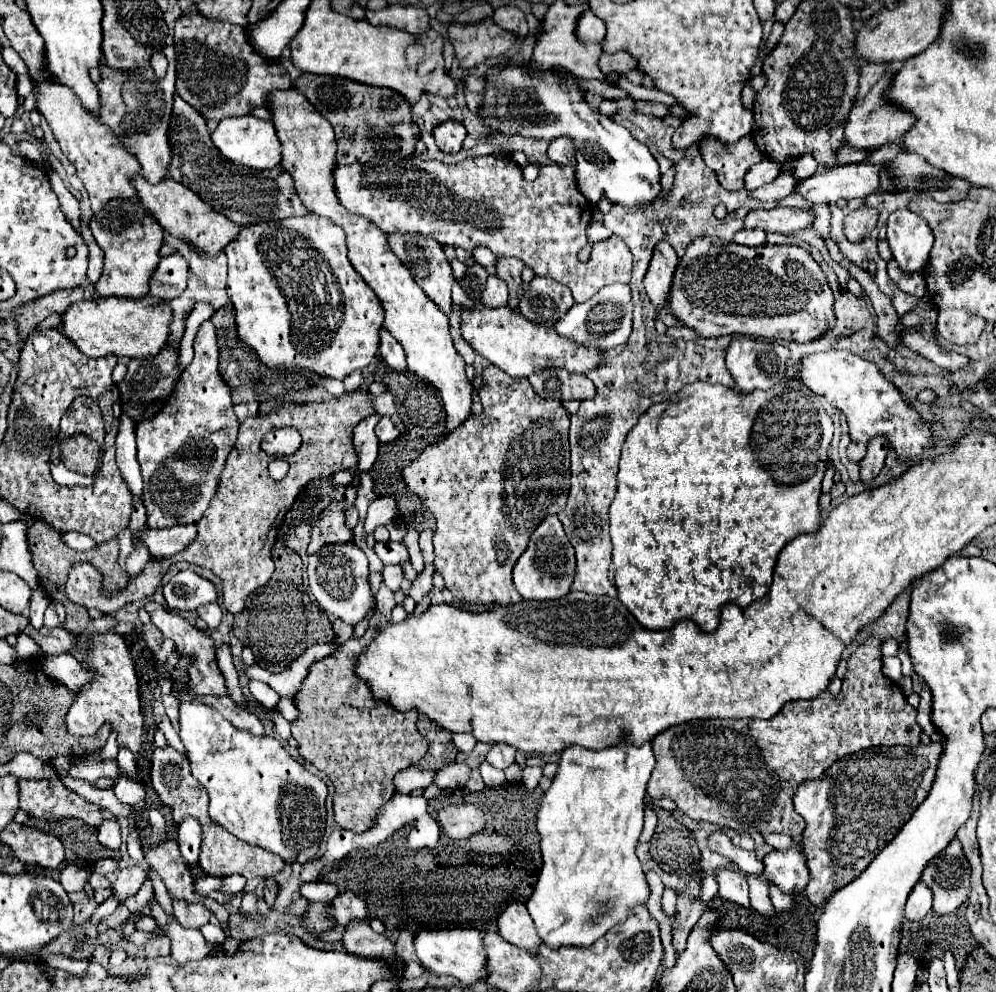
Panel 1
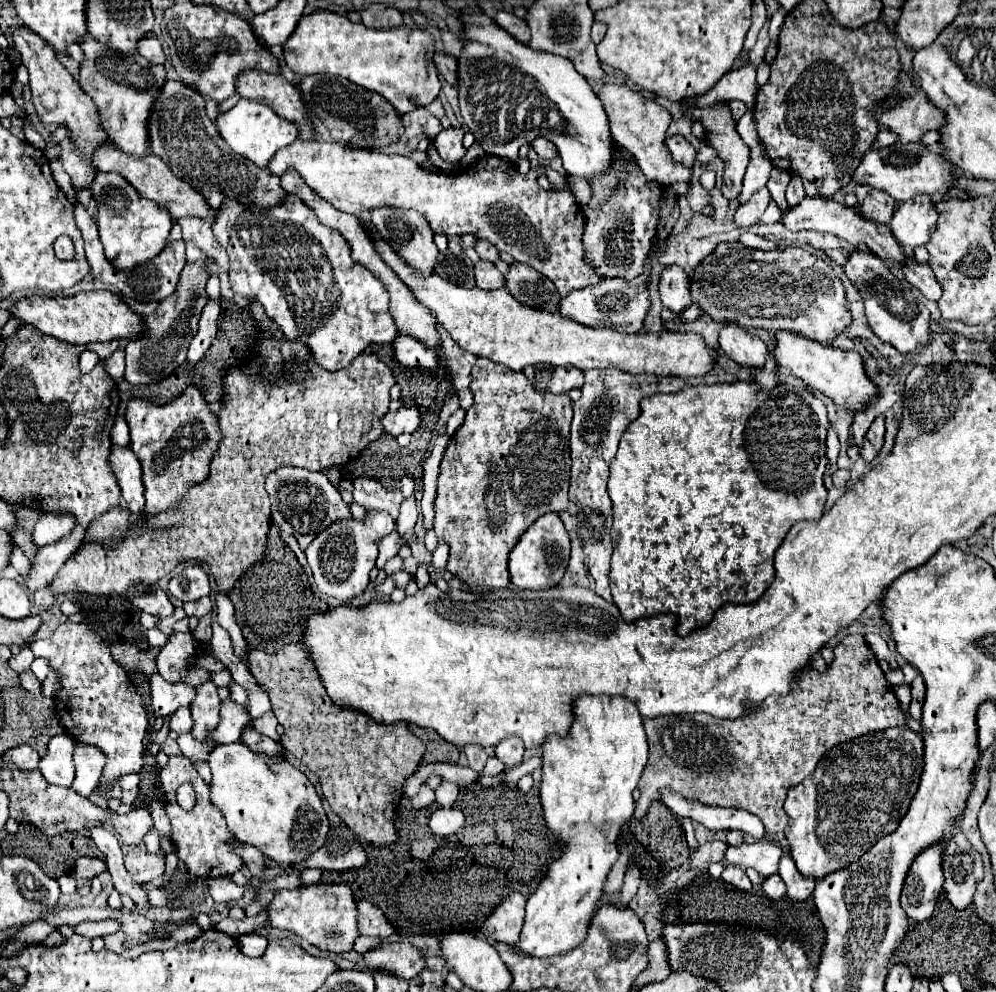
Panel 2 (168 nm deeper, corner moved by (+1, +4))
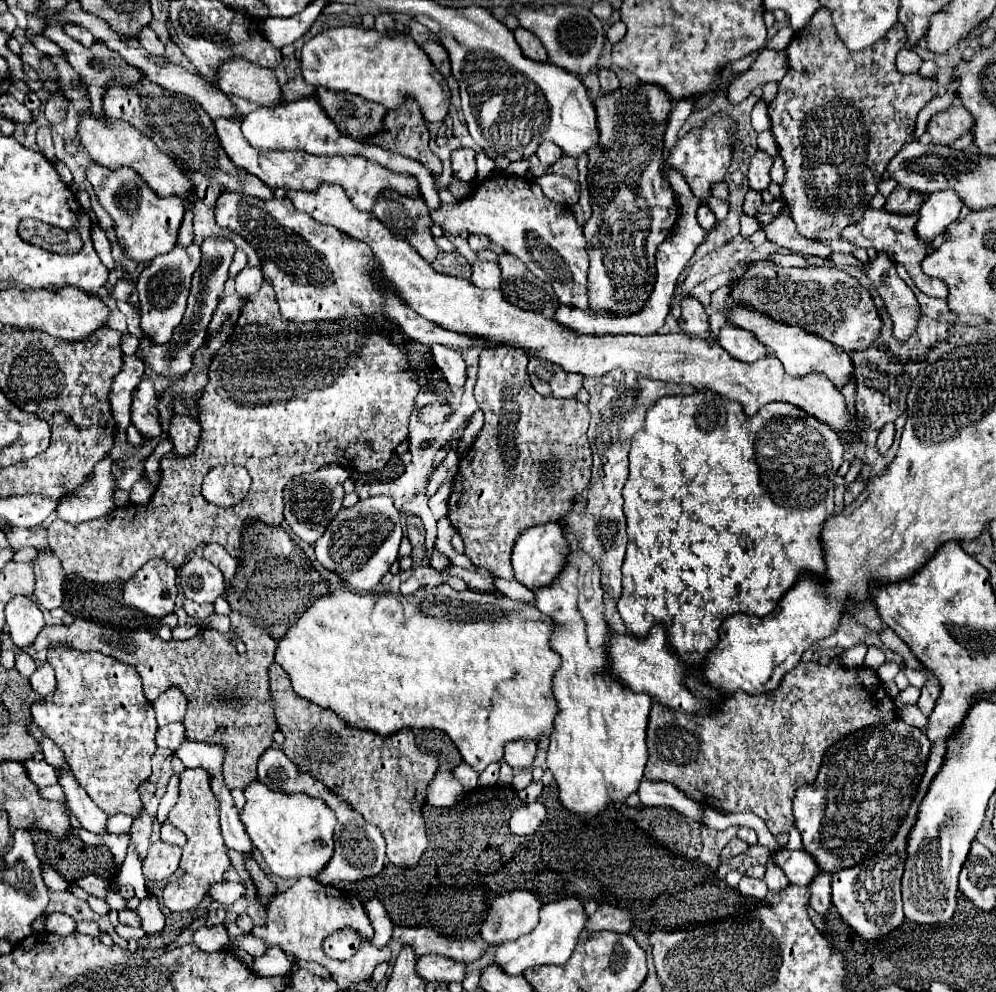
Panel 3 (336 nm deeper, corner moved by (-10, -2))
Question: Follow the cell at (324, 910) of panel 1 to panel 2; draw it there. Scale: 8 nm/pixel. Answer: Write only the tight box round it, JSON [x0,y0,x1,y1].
[215,883,359,953]

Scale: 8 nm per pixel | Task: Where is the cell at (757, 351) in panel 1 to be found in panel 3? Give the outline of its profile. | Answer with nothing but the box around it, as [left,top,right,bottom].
[718,327,768,363]

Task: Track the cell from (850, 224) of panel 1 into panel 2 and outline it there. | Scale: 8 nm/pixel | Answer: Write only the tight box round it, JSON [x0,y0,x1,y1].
[859,189,897,223]

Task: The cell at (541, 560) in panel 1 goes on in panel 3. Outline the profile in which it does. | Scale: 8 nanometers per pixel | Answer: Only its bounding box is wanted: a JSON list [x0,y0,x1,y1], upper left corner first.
[512,523,570,591]

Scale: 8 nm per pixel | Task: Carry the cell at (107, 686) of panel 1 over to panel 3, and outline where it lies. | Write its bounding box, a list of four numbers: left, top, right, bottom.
[32,647,156,817]

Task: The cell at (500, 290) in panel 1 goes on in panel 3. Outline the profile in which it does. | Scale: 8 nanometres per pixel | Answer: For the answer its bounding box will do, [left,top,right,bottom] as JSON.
[472,261,502,289]

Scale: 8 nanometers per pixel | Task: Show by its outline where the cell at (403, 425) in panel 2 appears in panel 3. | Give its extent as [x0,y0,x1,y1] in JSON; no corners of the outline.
[418,403,452,425]

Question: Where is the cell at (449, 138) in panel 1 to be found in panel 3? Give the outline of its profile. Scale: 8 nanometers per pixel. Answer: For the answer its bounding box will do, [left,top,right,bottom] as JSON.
[452,147,476,181]

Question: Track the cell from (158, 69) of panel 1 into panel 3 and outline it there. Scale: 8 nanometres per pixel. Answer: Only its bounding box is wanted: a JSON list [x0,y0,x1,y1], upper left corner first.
[138,27,164,57]

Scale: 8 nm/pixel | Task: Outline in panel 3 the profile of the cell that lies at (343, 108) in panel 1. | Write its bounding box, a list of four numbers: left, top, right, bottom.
[316,89,386,139]

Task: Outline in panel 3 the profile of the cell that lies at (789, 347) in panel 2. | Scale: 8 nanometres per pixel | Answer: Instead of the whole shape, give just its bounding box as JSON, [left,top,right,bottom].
[728,307,854,387]

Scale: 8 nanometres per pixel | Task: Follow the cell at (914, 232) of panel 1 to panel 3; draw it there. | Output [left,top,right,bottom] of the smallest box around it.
[916,189,962,243]

